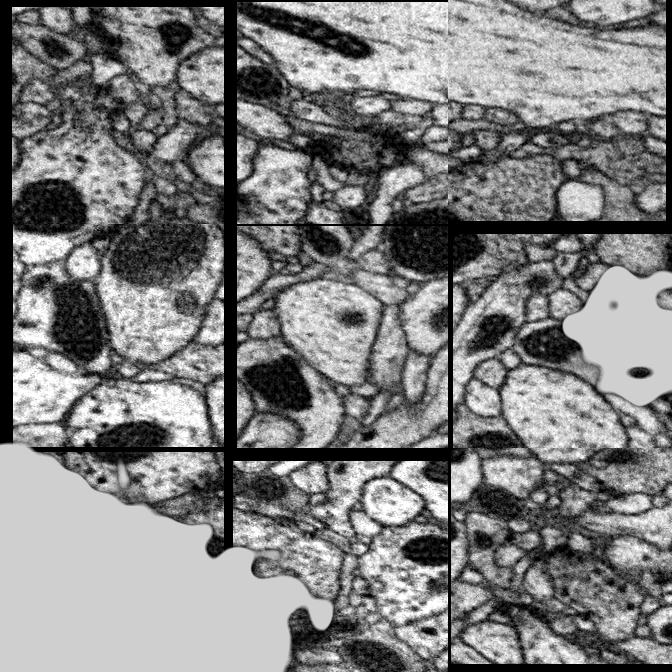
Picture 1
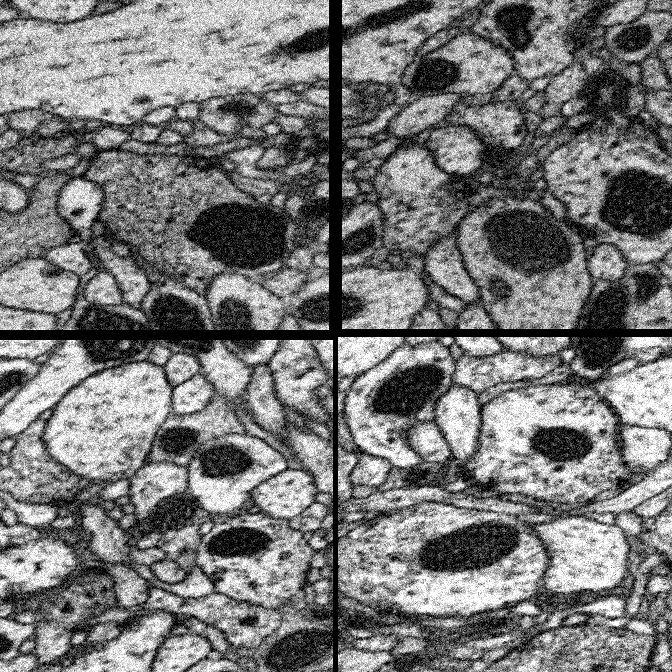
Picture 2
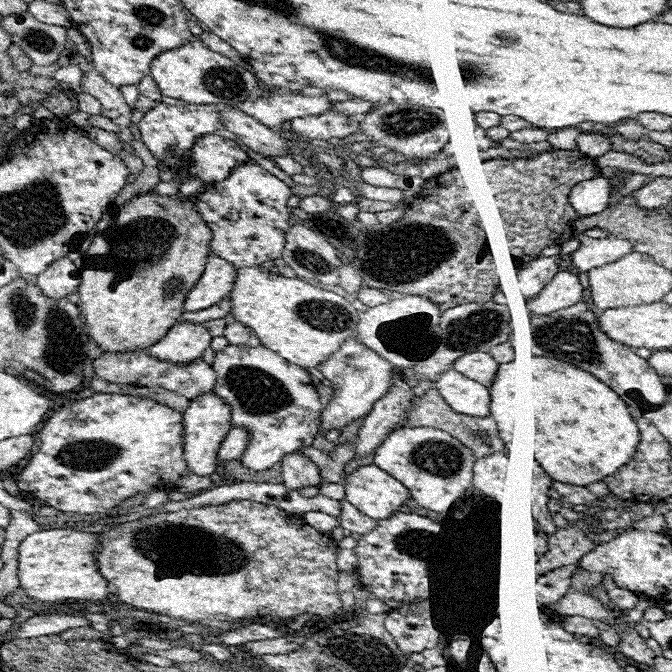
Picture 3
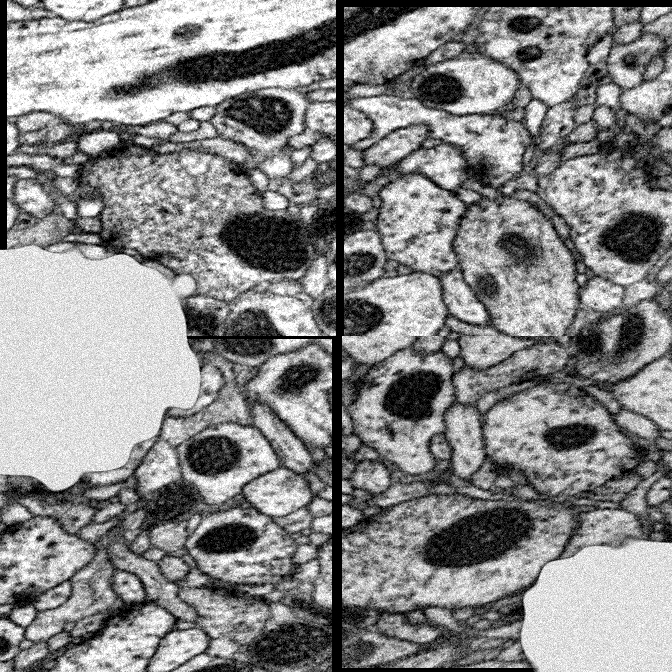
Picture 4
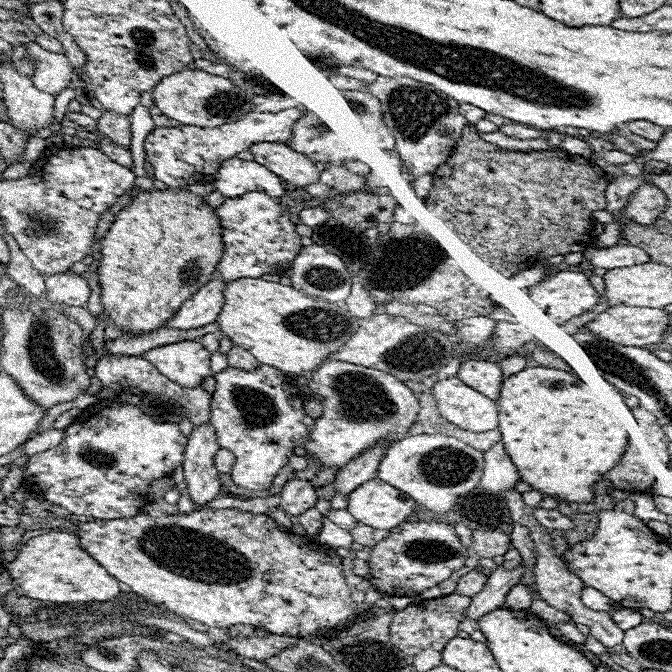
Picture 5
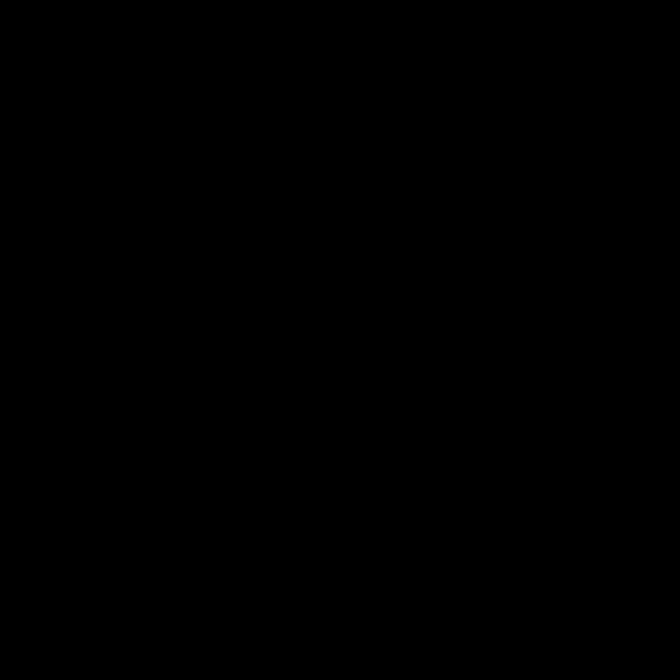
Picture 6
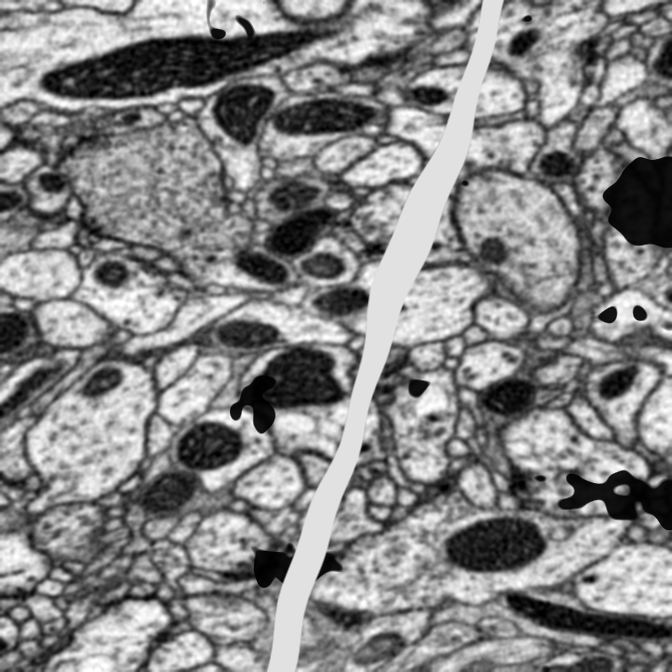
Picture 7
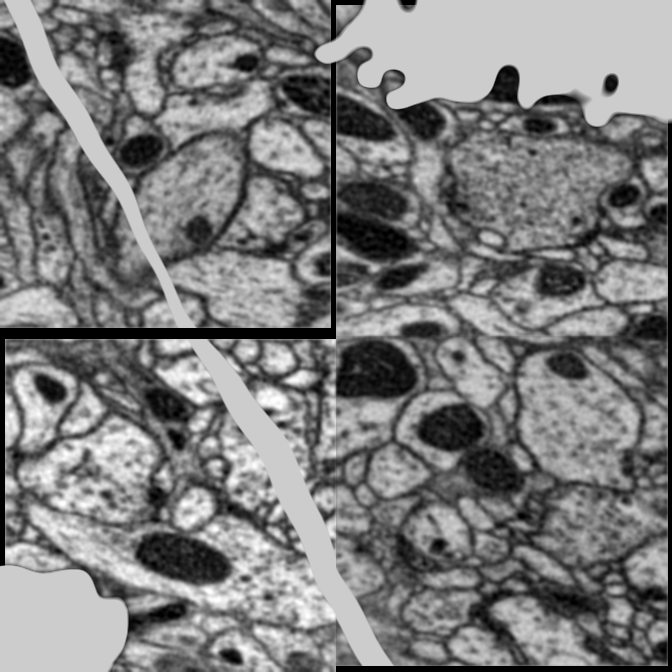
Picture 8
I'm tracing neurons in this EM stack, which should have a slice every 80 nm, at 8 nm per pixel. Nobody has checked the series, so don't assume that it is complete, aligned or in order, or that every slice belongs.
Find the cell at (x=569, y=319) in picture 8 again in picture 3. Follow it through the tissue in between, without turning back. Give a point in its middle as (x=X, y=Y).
(x=661, y=327)

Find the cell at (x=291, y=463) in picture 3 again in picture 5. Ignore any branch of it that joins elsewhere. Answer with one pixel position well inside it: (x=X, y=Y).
(x=297, y=496)

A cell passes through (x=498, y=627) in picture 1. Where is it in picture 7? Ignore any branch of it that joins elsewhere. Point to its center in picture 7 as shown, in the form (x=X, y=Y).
(x=192, y=649)

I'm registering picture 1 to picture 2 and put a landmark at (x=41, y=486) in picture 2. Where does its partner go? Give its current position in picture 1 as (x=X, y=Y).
(x=629, y=474)

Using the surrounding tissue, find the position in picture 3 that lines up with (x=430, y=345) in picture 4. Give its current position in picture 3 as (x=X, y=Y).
(x=239, y=345)

